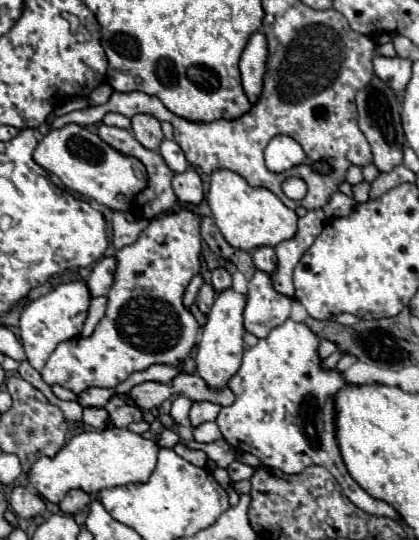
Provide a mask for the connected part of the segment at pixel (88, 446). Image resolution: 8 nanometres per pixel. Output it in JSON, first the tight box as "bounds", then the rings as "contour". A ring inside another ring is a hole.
{"bounds":[28,428,158,504],"contour":[[[114,428],[114,430],[92,430],[76,434],[62,450],[48,458],[38,458],[28,470],[28,484],[48,502],[58,504],[70,490],[78,488],[86,494],[96,494],[102,488],[124,486],[130,482],[144,482],[152,474],[158,456],[158,444],[154,440],[146,440],[140,434],[130,430]]]}

